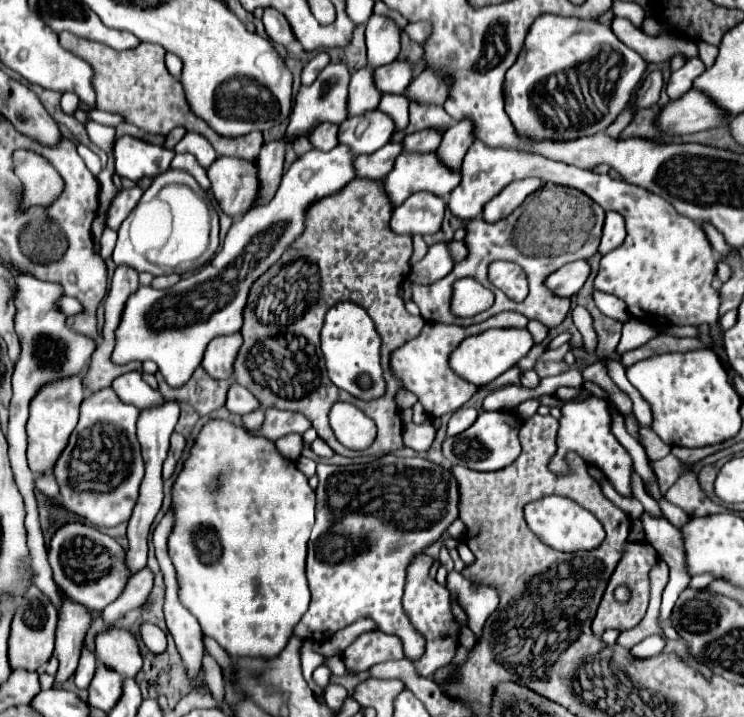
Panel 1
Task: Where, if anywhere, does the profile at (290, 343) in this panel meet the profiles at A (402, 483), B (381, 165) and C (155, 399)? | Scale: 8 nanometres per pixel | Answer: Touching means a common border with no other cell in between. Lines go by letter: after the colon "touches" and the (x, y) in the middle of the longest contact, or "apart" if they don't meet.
A: touches (383, 454)
B: touches (369, 179)
C: apart

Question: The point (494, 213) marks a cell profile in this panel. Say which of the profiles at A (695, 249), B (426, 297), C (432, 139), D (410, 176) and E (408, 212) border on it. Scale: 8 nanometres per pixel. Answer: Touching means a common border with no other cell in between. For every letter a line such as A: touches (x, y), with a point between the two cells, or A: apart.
A: touches (507, 185)
B: touches (514, 210)
C: apart
D: apart
E: apart

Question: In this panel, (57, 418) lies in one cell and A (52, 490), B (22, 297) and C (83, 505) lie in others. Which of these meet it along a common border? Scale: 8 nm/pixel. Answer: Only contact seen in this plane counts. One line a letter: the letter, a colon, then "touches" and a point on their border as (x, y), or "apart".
A: touches (43, 473)
B: touches (28, 416)
C: touches (71, 433)

